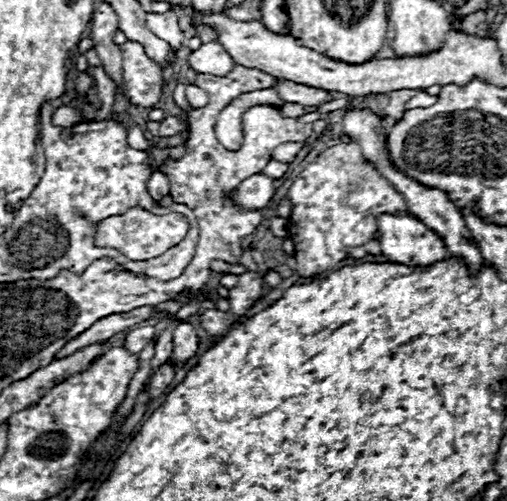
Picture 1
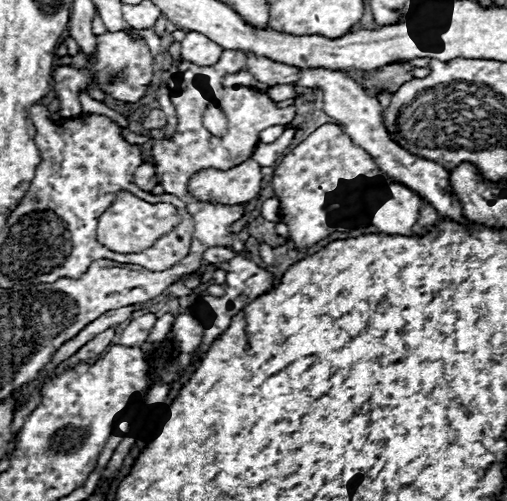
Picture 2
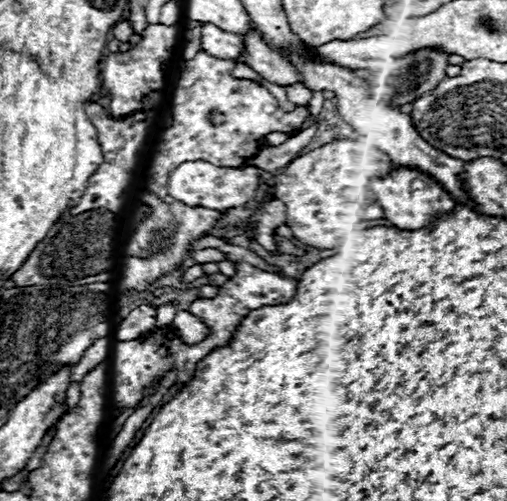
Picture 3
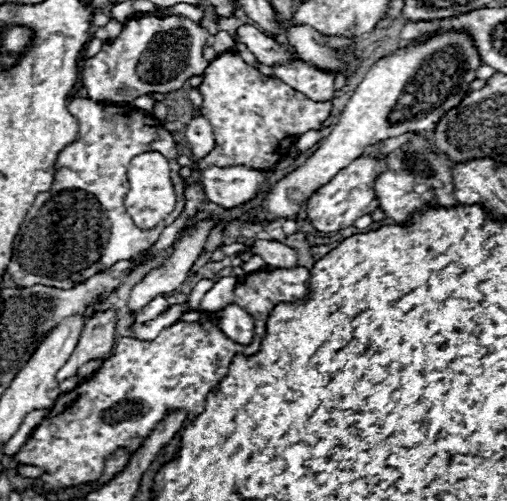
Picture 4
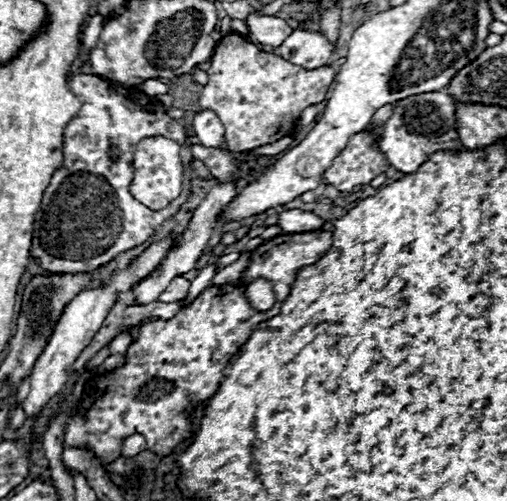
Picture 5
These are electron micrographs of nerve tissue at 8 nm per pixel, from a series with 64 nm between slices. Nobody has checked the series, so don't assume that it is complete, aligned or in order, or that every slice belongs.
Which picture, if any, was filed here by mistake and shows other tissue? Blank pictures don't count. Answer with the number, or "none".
none

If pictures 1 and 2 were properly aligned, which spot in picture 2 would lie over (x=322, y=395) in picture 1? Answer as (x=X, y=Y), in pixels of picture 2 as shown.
(x=327, y=375)

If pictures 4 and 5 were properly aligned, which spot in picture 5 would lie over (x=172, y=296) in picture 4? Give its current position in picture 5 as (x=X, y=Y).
(x=189, y=277)

